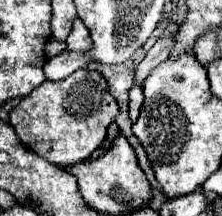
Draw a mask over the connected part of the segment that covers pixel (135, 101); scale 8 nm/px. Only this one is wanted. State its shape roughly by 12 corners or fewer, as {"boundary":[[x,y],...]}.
{"boundary":[[142,88],[130,90],[130,120],[138,120],[142,100]]}

